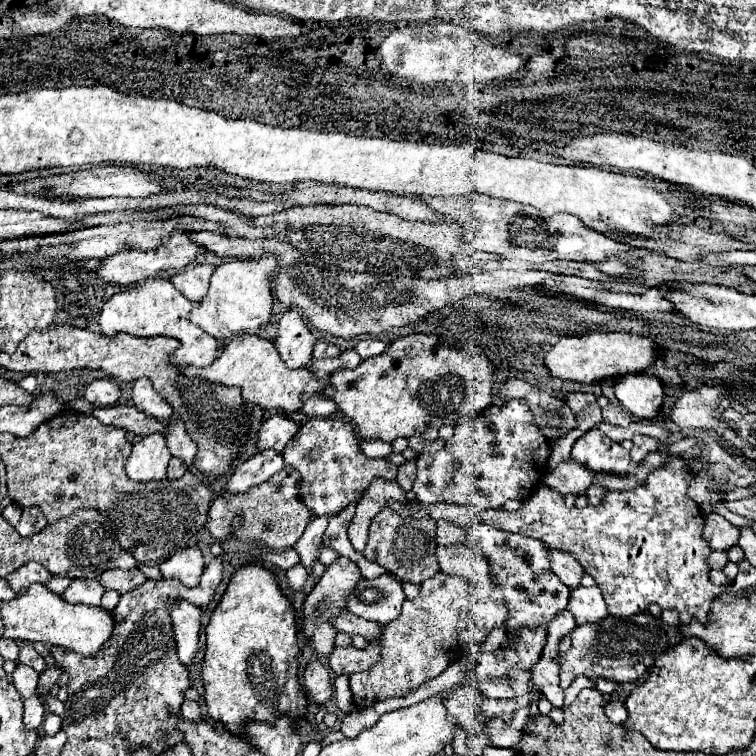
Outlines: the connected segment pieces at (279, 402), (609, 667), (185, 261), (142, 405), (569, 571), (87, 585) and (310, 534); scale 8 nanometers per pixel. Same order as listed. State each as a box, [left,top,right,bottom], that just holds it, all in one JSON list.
[[182,334,330,412],[560,612,660,690],[96,230,202,286],[132,376,172,422],[548,550,584,588],[62,580,106,606],[294,516,332,578]]

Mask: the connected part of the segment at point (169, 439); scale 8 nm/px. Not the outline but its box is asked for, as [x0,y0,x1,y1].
[166,420,196,466]

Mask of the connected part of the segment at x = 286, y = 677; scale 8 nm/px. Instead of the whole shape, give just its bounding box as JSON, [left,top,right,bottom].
[202,566,306,736]

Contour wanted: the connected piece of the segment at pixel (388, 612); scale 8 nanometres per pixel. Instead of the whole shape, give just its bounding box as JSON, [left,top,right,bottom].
[346,574,406,624]

